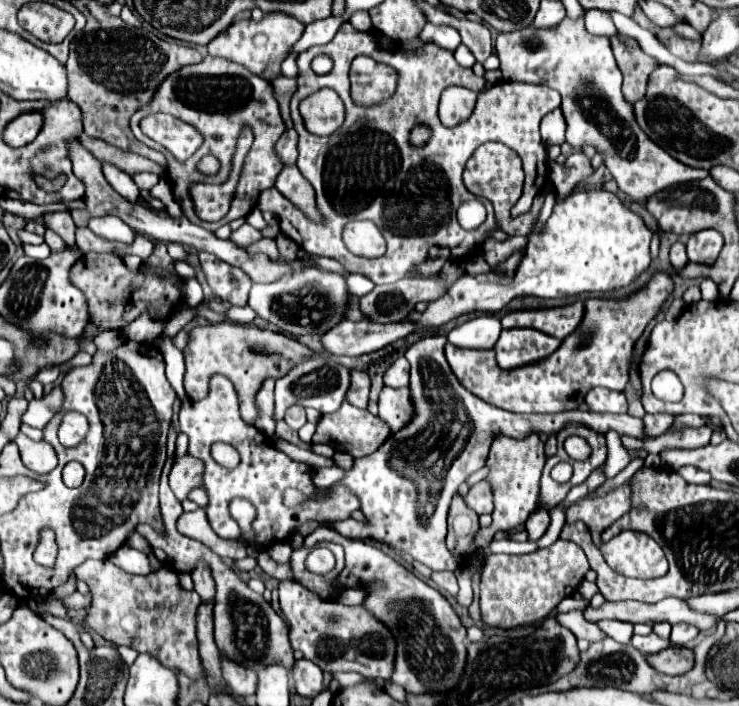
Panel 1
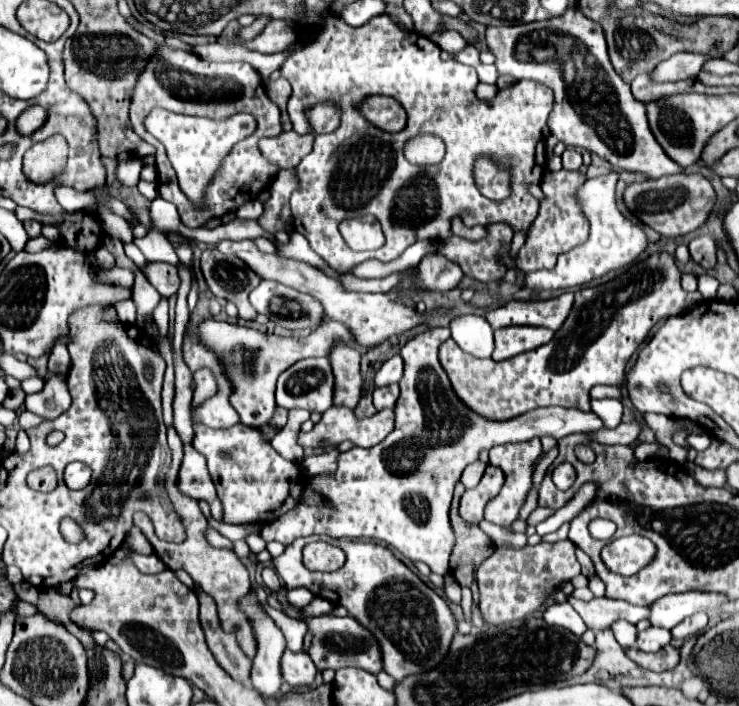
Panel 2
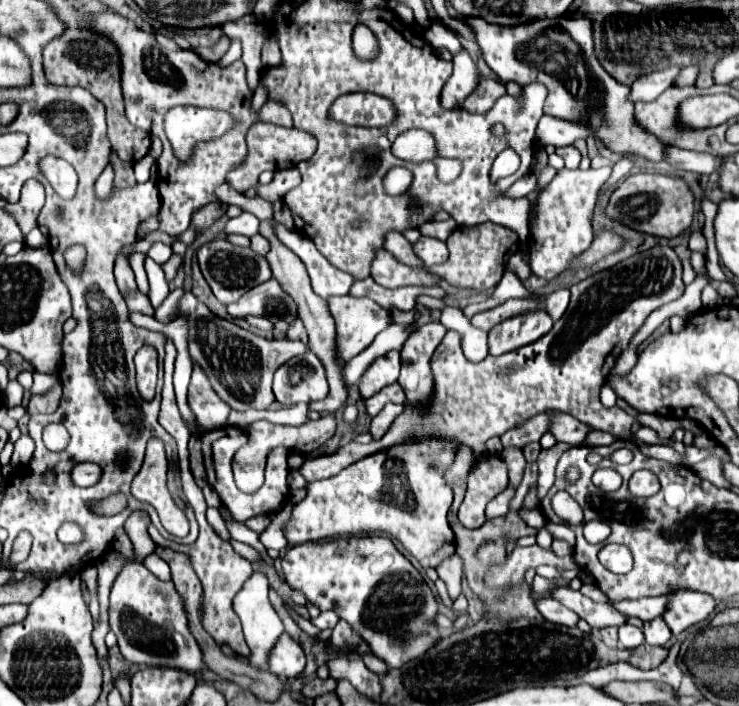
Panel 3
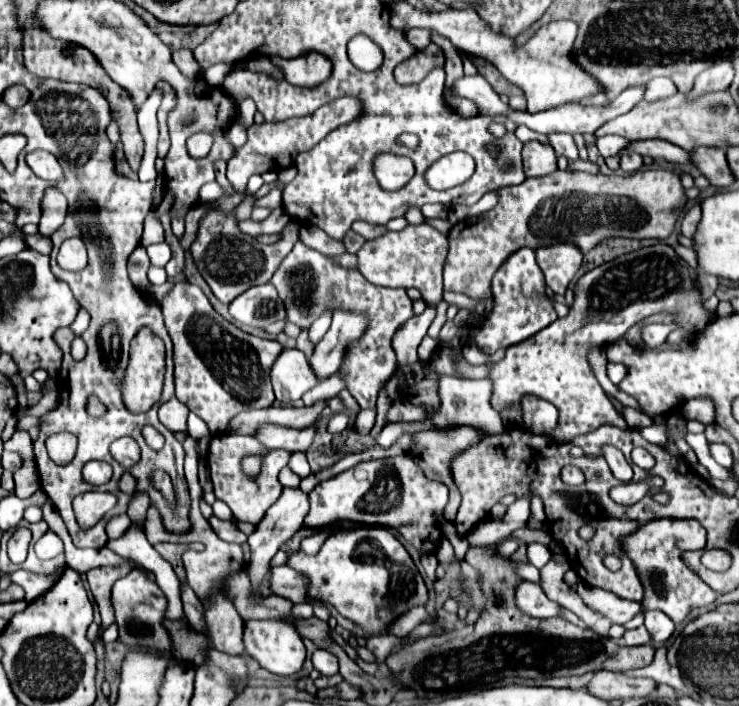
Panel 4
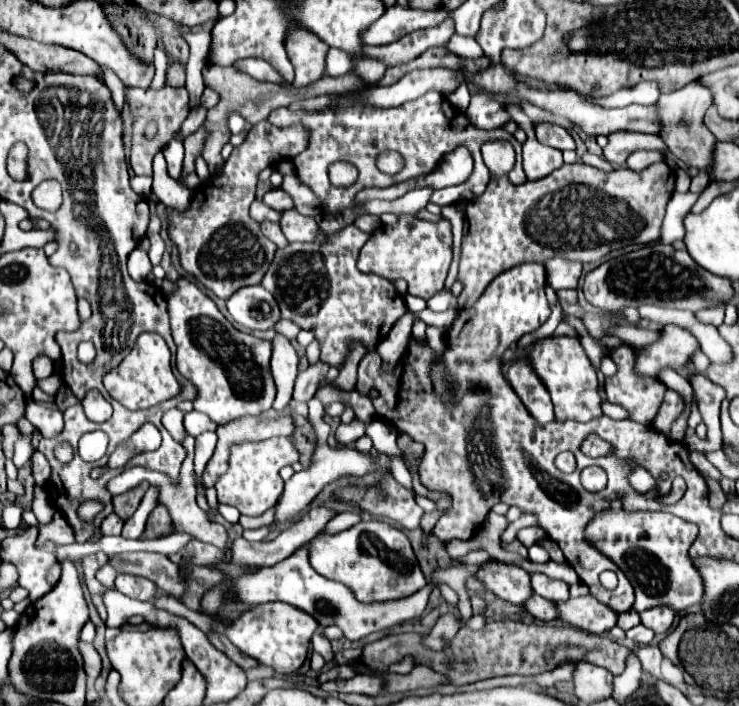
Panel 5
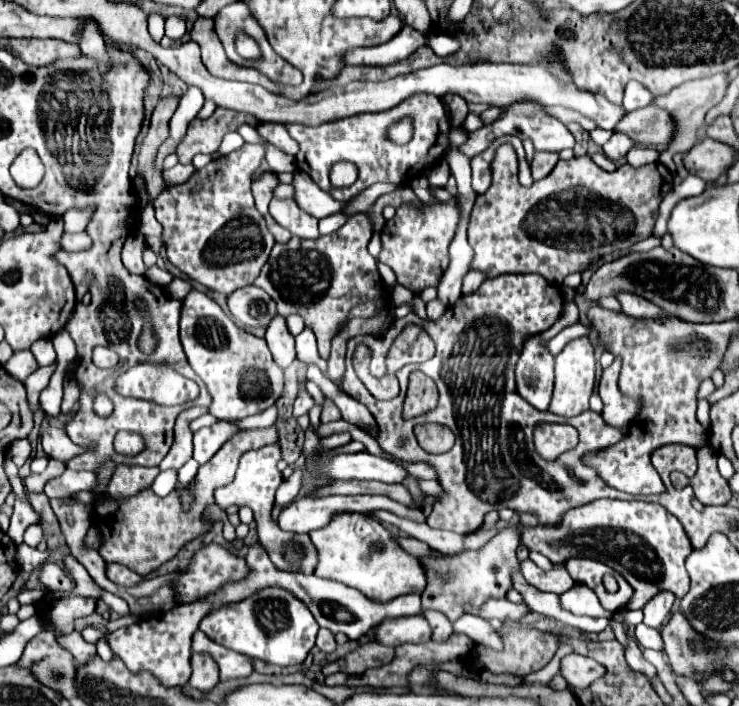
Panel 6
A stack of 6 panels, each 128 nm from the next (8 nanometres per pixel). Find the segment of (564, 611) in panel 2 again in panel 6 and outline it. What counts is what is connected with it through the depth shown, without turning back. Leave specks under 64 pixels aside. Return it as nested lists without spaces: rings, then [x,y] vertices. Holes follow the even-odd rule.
[[[504,528],[504,532],[498,532],[492,540],[488,540],[482,548],[478,550],[462,550],[458,554],[430,554],[428,558],[420,558],[422,570],[426,574],[426,590],[422,592],[422,608],[430,608],[430,610],[440,610],[448,616],[450,622],[458,620],[460,616],[466,614],[464,606],[470,604],[472,608],[480,608],[486,600],[490,598],[504,598],[508,588],[512,588],[512,570],[516,570],[518,566],[518,558],[516,558],[516,548],[520,544],[520,536],[516,532],[516,528]]]

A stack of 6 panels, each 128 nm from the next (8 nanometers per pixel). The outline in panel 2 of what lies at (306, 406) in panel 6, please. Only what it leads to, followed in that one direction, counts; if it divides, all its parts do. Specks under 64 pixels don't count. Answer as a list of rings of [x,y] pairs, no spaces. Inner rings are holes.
[[[222,240],[216,244],[216,248],[222,254],[234,254],[240,260],[244,260],[260,278],[266,280],[278,280],[280,284],[286,284],[290,288],[296,288],[300,292],[308,292],[310,296],[316,296],[316,300],[320,300],[324,314],[330,320],[338,320],[344,326],[348,326],[352,330],[352,334],[356,336],[356,344],[360,346],[360,352],[364,354],[366,350],[382,344],[384,340],[388,340],[394,334],[402,334],[418,324],[426,322],[426,314],[418,314],[414,308],[406,306],[406,304],[398,304],[392,302],[386,294],[360,294],[360,292],[346,292],[340,282],[336,282],[334,278],[328,278],[324,272],[316,270],[314,266],[306,264],[306,262],[296,262],[296,260],[288,260],[284,256],[272,256],[272,254],[264,254],[256,248],[254,240],[240,240],[240,242],[232,242],[232,240]]]

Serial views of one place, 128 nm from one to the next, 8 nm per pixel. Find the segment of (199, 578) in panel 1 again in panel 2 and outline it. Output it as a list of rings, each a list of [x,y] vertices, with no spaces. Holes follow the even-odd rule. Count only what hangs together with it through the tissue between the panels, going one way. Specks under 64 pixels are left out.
[[[198,586],[198,598],[200,598],[200,624],[204,628],[206,644],[208,644],[210,652],[214,654],[216,662],[234,680],[248,684],[252,660],[248,660],[248,656],[244,656],[244,652],[240,650],[240,646],[236,644],[236,638],[232,634],[226,634],[220,630],[216,604],[200,586]]]

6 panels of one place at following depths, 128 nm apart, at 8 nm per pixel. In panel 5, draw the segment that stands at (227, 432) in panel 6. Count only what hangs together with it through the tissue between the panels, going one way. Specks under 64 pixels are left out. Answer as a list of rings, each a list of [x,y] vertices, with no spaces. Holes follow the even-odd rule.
[[[204,432],[196,438],[196,456],[194,456],[194,470],[198,476],[202,476],[202,472],[208,464],[208,460],[212,458],[216,448],[216,432]]]

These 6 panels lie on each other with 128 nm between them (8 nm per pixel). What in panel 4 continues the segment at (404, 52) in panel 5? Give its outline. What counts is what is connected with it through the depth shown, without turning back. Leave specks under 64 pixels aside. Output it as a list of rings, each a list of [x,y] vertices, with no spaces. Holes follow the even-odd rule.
[[[412,28],[406,32],[408,36],[408,42],[416,48],[416,50],[424,50],[430,42],[432,42],[432,32],[428,30],[422,30],[422,28]]]

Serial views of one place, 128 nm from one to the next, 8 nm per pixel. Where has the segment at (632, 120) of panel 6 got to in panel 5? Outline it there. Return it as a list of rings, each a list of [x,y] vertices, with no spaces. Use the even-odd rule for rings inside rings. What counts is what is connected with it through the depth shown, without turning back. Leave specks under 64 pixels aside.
[[[692,82],[692,84],[684,86],[682,90],[664,94],[656,102],[660,124],[662,124],[660,138],[664,140],[668,152],[674,158],[682,160],[684,164],[688,164],[692,168],[698,168],[698,170],[708,170],[710,168],[710,164],[712,164],[712,150],[714,150],[714,144],[716,144],[716,138],[704,126],[704,112],[708,110],[710,104],[712,104],[710,90],[700,86],[698,82]]]

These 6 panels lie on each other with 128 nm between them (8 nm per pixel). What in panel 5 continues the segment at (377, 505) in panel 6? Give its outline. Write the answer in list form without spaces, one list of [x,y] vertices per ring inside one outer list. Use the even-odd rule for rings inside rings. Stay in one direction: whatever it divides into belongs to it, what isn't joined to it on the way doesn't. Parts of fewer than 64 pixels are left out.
[[[316,506],[316,508],[308,508],[306,514],[302,514],[300,518],[292,520],[292,524],[288,524],[288,528],[284,528],[274,540],[270,542],[260,542],[260,544],[252,544],[248,540],[234,538],[230,542],[230,550],[232,550],[232,562],[242,566],[242,568],[262,568],[262,566],[274,566],[280,560],[292,556],[292,552],[296,552],[296,548],[300,548],[300,544],[306,544],[308,540],[312,540],[316,534],[320,534],[324,530],[324,524],[328,524],[328,520],[332,520],[332,516],[336,516],[338,512],[334,508],[326,508],[326,506]]]

